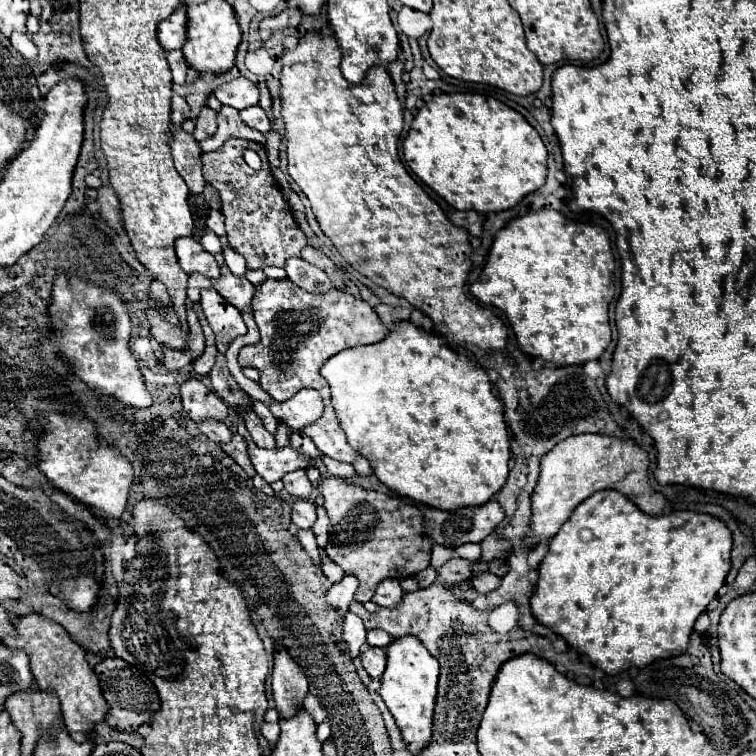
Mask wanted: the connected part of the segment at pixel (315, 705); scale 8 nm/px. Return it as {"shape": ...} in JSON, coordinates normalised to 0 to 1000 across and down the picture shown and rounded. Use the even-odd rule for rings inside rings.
{"shape":[[[406,919],[403,922],[403,927],[401,927],[401,935],[403,935],[403,940],[414,948],[414,954],[422,959],[425,954],[430,954],[430,938],[425,935],[425,930],[422,930],[422,925],[419,922],[414,922],[414,919]]]}

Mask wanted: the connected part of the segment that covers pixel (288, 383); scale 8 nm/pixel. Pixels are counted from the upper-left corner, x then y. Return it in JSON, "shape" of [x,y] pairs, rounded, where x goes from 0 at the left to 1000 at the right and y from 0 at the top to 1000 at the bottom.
{"shape":[[[353,369],[348,377],[337,380],[335,396],[335,414],[340,419],[340,433],[345,440],[343,454],[324,456],[316,464],[316,483],[319,485],[337,485],[345,493],[343,509],[366,530],[385,528],[396,515],[414,512],[425,520],[430,544],[422,557],[401,565],[398,570],[414,581],[414,586],[433,602],[446,610],[470,612],[475,599],[464,594],[456,581],[456,573],[448,567],[448,557],[443,552],[443,541],[435,525],[435,509],[422,496],[425,483],[443,467],[504,451],[515,433],[507,430],[493,411],[493,406],[462,388],[451,388],[438,382],[430,393],[419,393],[414,388],[401,385],[388,372],[374,369]]]}

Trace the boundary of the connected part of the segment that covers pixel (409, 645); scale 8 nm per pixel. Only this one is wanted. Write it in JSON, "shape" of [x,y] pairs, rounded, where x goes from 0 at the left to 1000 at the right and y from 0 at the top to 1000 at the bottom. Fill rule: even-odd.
{"shape":[[[546,843],[522,845],[512,853],[512,885],[504,896],[504,922],[517,940],[530,975],[544,996],[560,993],[573,975],[573,940],[578,922],[578,898],[581,898],[581,877],[562,858],[562,853]]]}

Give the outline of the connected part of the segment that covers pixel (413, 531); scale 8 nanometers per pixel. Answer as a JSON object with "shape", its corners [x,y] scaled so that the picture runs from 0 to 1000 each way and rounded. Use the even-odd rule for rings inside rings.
{"shape":[[[446,631],[427,634],[422,647],[430,657],[430,673],[438,689],[430,726],[456,758],[467,758],[475,766],[470,795],[488,795],[507,766],[533,766],[567,750],[573,716],[560,705],[560,679],[549,668],[533,665],[525,657],[462,642]]]}

